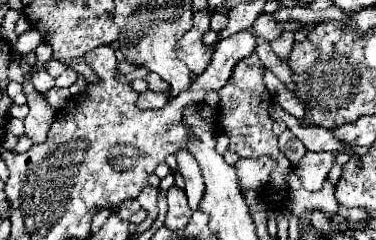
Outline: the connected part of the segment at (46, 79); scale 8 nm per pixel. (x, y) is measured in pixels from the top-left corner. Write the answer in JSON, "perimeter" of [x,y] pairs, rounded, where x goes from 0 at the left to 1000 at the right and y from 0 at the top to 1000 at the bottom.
{"perimeter":[[[120,288],[93,296],[88,321],[82,321],[82,338],[88,338],[88,354],[93,354],[98,379],[130,379],[141,363],[141,321]]]}

